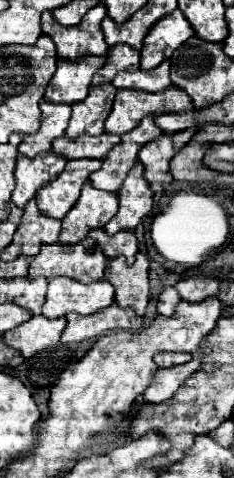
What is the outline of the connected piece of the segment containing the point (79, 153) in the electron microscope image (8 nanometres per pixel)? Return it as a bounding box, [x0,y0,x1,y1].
[53,134,119,160]

